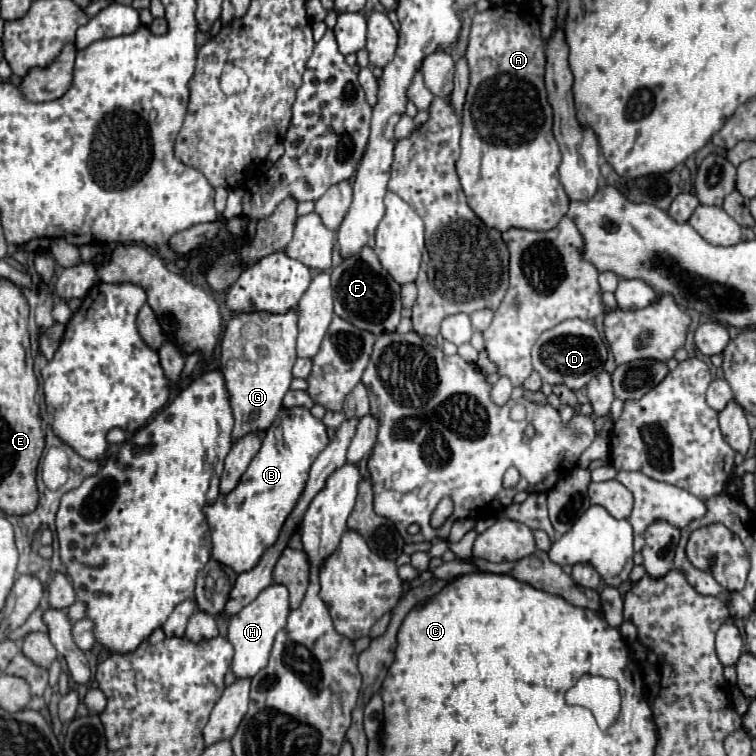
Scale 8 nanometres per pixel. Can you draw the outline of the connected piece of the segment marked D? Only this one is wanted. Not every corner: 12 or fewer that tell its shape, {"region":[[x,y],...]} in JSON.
{"region":[[567,319],[533,345],[543,383],[577,391],[603,371],[591,321]]}

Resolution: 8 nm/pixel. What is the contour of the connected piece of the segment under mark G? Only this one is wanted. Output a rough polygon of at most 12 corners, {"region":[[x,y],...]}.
{"region":[[297,309],[231,313],[221,371],[233,439],[277,417],[297,359]]}

